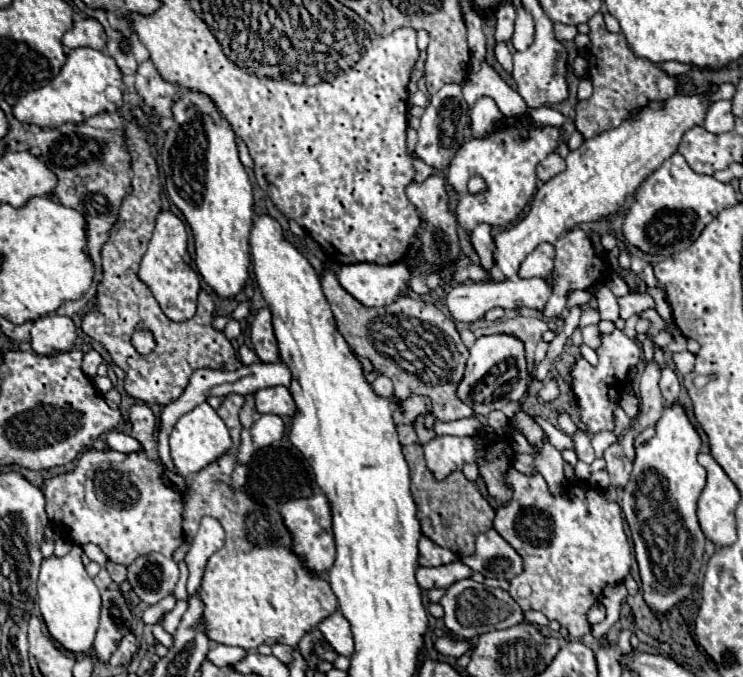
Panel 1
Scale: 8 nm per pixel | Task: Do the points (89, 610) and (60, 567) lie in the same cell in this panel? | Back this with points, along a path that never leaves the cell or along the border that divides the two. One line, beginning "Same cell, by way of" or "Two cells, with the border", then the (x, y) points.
Same cell, by way of (69, 589)

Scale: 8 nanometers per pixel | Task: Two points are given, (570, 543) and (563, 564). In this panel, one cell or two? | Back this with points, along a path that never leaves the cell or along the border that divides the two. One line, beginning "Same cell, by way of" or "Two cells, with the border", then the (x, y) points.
Same cell, by way of (560, 543), (556, 562)

